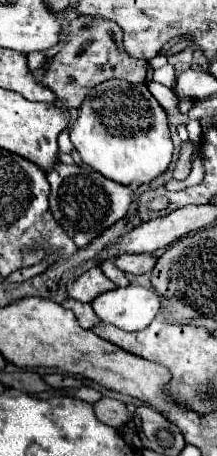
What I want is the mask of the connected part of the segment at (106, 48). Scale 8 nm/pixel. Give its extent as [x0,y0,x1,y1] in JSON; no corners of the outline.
[40,17,148,109]

